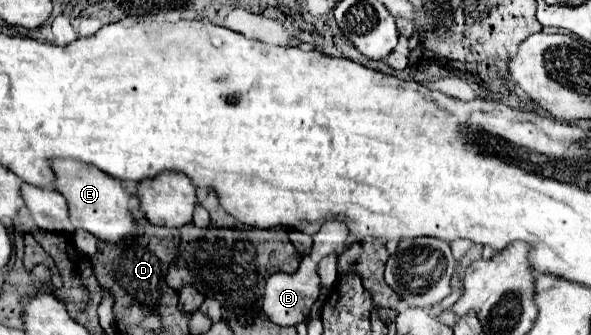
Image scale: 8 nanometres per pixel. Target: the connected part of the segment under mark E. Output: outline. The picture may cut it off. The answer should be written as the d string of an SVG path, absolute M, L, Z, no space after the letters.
M54 158L50 162L54 172L54 190L58 190L68 202L68 214L76 228L82 228L94 234L104 242L118 242L126 236L128 230L136 226L134 218L128 212L130 194L120 186L118 180L110 178L96 166L84 164L74 158Z

